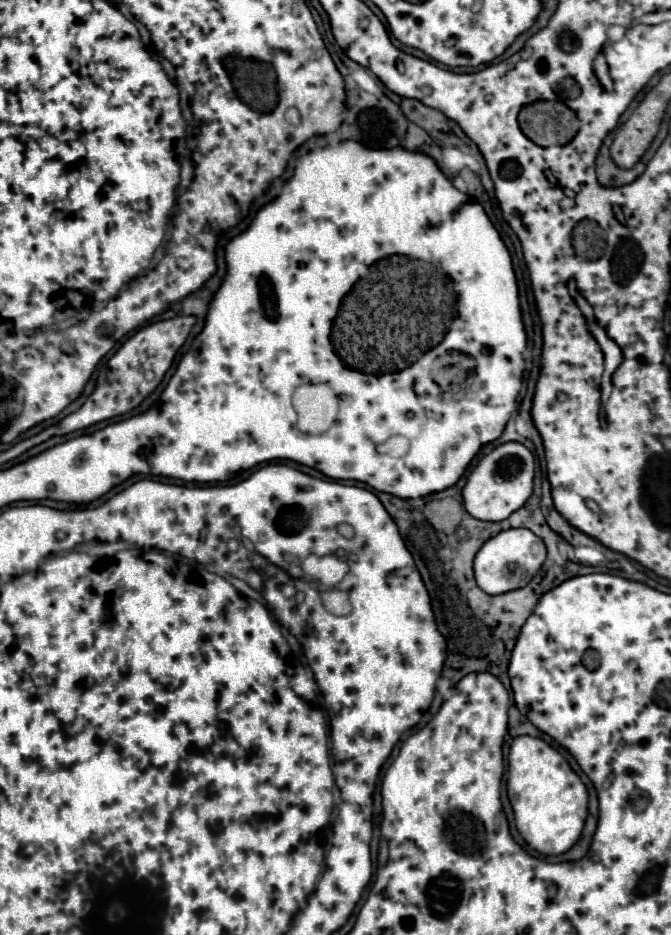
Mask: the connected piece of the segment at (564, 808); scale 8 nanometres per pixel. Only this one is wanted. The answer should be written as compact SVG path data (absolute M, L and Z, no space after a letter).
M517 736L509 750L507 794L515 812L515 824L525 842L547 856L567 852L581 836L587 818L587 788L567 760L545 740Z

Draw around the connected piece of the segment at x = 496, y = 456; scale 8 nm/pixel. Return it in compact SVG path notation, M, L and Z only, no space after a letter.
M507 442L497 446L493 452L483 456L469 474L467 484L463 488L465 510L473 518L487 522L499 522L509 518L511 512L519 510L533 494L533 472L535 472L535 458L523 444Z

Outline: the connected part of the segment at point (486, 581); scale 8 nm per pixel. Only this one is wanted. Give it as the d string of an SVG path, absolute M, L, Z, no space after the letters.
M509 528L499 532L495 538L487 540L475 556L475 580L477 586L487 594L505 594L523 588L537 574L545 562L545 544L527 528Z

